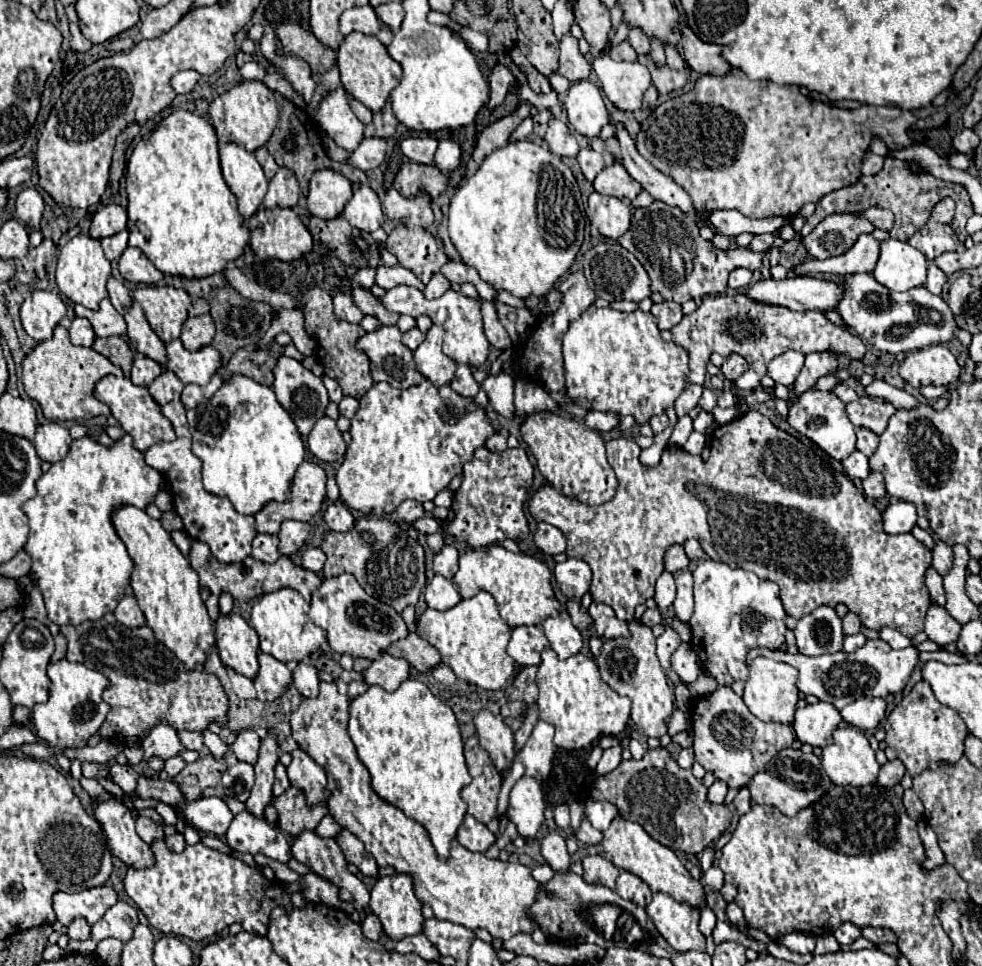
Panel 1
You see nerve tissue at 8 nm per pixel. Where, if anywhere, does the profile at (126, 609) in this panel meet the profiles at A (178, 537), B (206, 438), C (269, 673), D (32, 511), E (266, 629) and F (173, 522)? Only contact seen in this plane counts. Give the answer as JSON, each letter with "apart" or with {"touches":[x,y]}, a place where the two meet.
{"A":"apart","B":"apart","C":"apart","D":{"touches":[118,603]},"E":"apart","F":"apart"}

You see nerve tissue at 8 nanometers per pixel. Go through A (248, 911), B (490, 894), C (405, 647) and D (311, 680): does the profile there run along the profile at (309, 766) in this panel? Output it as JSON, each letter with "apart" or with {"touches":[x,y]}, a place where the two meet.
{"A":"apart","B":{"touches":[320,766]},"C":"apart","D":"apart"}

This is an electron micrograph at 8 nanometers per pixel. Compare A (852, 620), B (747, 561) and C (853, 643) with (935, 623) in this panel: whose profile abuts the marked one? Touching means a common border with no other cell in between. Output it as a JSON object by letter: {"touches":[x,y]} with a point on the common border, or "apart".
{"A":"apart","B":{"touches":[924,617]},"C":"apart"}

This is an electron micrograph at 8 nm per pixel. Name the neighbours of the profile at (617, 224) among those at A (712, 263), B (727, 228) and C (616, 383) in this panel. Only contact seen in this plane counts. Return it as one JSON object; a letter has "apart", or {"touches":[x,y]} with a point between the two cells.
{"A":{"touches":[628,229]},"B":"apart","C":"apart"}

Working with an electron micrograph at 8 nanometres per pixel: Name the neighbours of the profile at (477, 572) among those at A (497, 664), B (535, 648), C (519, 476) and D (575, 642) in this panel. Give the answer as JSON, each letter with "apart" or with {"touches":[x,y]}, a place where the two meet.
{"A":{"touches":[496,604]},"B":{"touches":[527,625]},"C":{"touches":[485,546]},"D":{"touches":[551,616]}}

